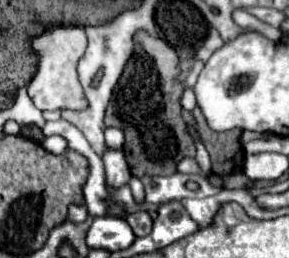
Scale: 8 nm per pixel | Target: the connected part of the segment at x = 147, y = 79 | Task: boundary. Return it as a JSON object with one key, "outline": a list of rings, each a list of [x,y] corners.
{"outline":[[[148,32],[134,34],[134,56],[130,56],[130,64],[126,64],[106,110],[106,126],[118,126],[126,134],[124,152],[120,148],[106,148],[102,154],[108,186],[122,186],[132,174],[170,176],[176,172],[176,164],[182,158],[196,154],[192,136],[186,132],[186,124],[180,118],[180,96],[184,88],[176,82],[178,72],[178,56],[172,46]]]}

